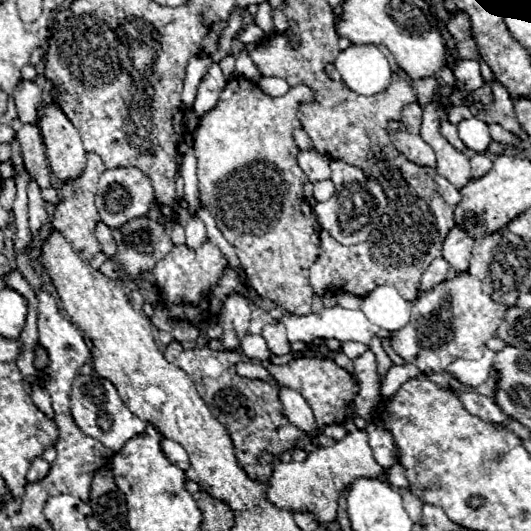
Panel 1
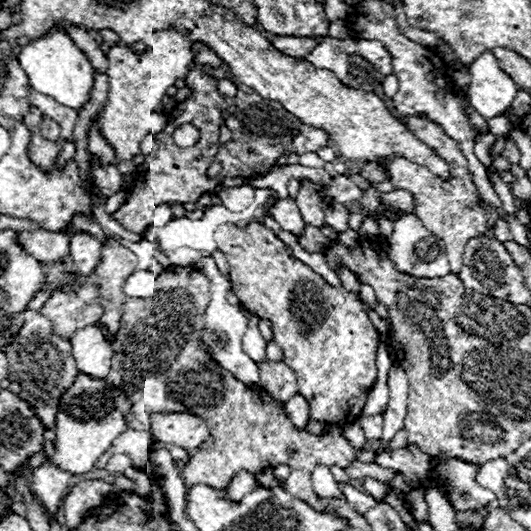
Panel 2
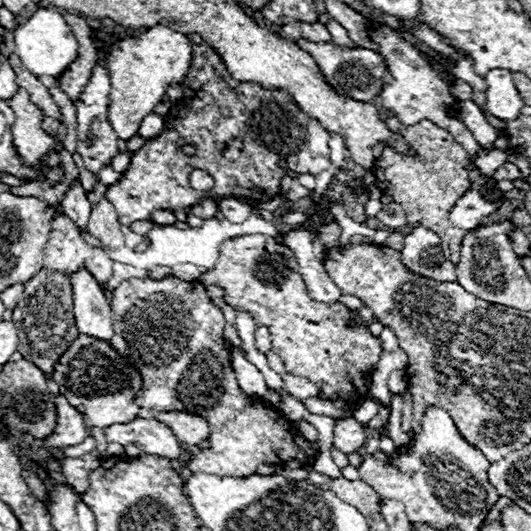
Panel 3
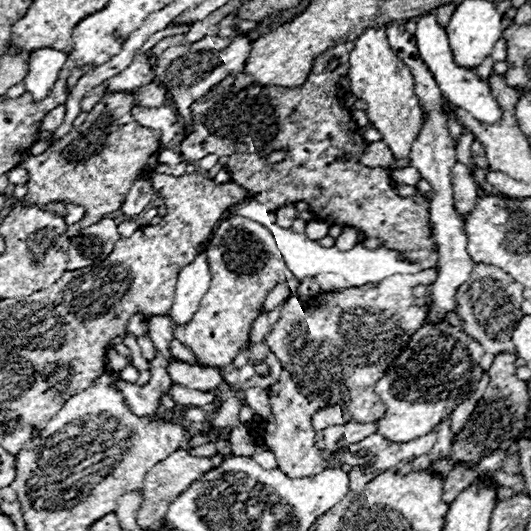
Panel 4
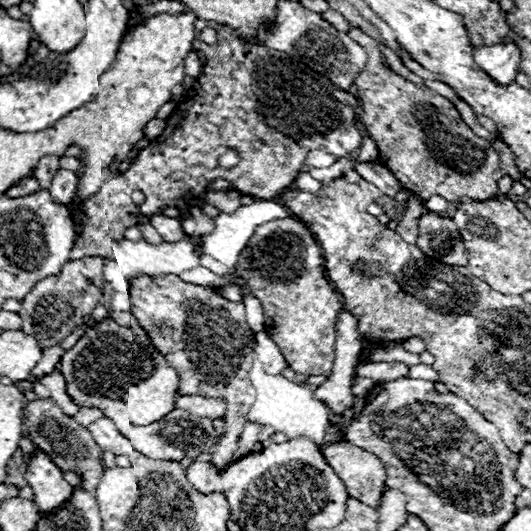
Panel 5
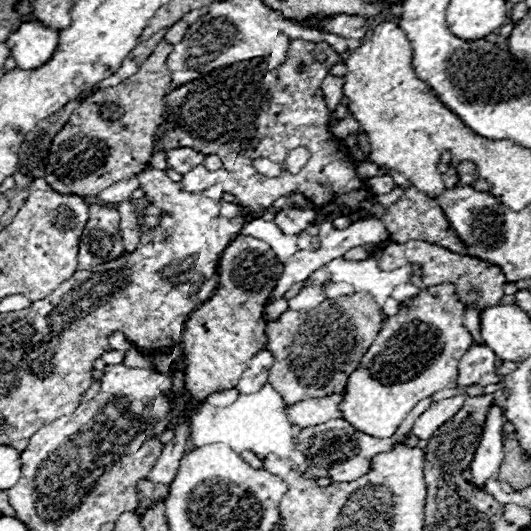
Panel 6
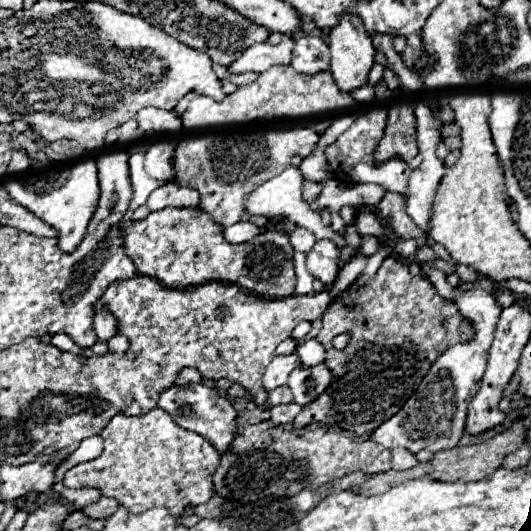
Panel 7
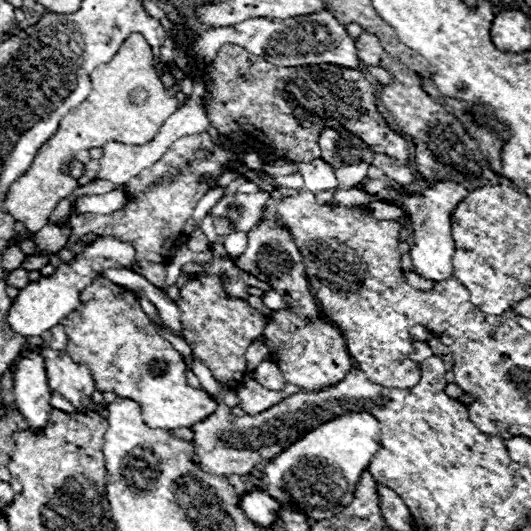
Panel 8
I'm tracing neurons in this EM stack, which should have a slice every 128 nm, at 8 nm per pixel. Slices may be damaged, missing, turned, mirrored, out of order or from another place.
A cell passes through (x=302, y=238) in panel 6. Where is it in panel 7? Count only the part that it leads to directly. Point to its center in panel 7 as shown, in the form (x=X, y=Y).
(x=300, y=239)

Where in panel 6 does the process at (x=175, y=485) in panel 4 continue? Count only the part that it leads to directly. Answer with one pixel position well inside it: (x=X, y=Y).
(x=148, y=494)

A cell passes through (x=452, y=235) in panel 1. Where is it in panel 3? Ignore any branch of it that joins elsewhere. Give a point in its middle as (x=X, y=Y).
(x=93, y=317)

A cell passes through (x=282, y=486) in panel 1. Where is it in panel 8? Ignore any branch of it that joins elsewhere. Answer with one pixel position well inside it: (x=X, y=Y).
(x=128, y=103)

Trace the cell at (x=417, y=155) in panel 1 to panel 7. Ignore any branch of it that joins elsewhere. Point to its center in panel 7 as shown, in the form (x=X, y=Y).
(x=158, y=163)

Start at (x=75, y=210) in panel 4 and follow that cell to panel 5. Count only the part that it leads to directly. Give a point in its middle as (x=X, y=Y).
(x=436, y=205)

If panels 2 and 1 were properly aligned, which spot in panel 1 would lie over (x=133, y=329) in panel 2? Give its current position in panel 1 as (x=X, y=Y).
(x=412, y=272)

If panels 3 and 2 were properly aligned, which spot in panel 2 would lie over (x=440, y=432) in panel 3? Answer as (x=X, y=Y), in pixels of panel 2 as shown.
(x=437, y=431)

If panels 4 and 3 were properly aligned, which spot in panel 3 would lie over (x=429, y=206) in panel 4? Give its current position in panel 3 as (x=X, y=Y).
(x=103, y=192)

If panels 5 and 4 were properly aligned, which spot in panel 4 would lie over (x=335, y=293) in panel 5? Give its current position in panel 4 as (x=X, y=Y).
(x=193, y=283)

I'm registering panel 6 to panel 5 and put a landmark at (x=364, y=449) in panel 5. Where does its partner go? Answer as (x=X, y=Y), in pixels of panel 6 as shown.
(x=152, y=469)

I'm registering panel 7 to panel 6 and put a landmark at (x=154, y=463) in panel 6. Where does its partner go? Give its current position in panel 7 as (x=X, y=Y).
(x=46, y=238)

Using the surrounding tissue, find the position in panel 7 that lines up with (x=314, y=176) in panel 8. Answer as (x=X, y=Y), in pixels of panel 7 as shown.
(x=315, y=346)

